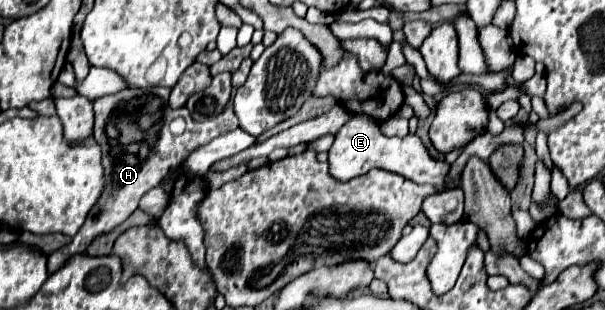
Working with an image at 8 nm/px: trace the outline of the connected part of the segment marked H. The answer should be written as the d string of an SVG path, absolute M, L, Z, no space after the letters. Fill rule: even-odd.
M165 86L127 88L117 94L97 98L93 102L95 106L95 132L93 134L103 152L105 188L103 188L99 202L91 208L87 222L79 228L79 232L71 238L71 242L59 248L57 252L49 254L49 274L59 270L69 256L83 254L95 236L109 232L117 224L127 220L127 216L133 210L137 210L139 198L147 190L155 188L171 168L183 166L183 162L189 158L193 150L209 144L213 138L225 132L231 132L239 126L231 104L217 116L217 122L197 124L191 120L191 114L187 108L173 110L171 106L167 106L169 92L171 90L167 90ZM177 118L185 120L183 130L173 128L173 122ZM123 134L139 134L139 140L125 140Z

